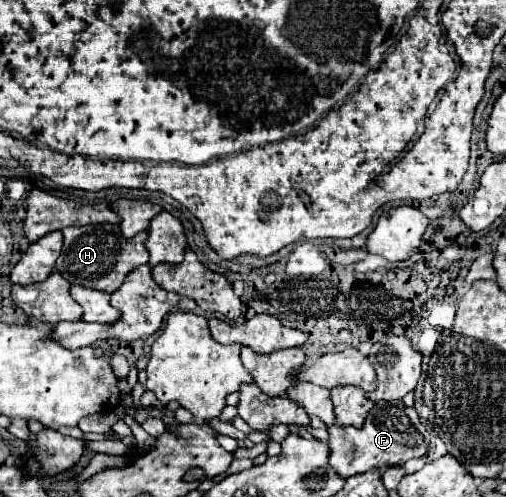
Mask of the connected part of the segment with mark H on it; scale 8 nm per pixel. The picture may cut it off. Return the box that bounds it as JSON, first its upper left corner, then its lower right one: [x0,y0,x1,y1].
[57,224,149,292]

